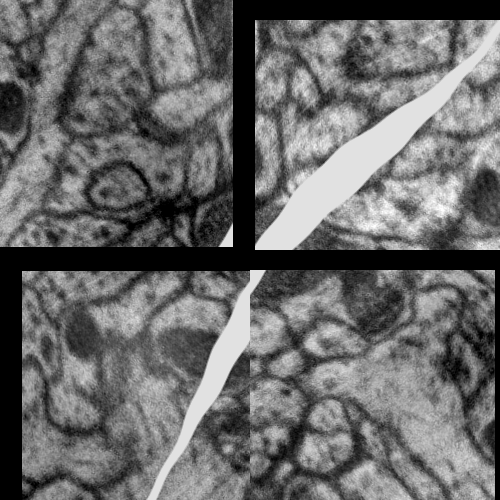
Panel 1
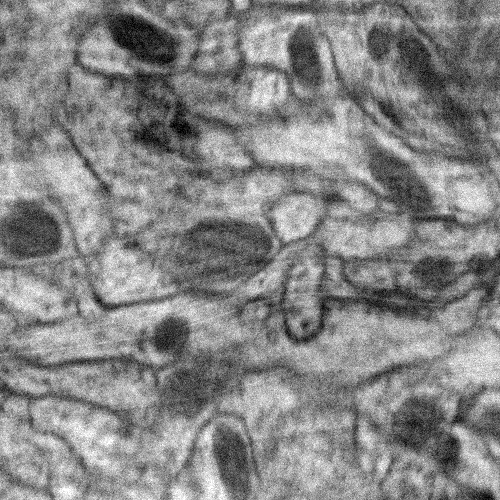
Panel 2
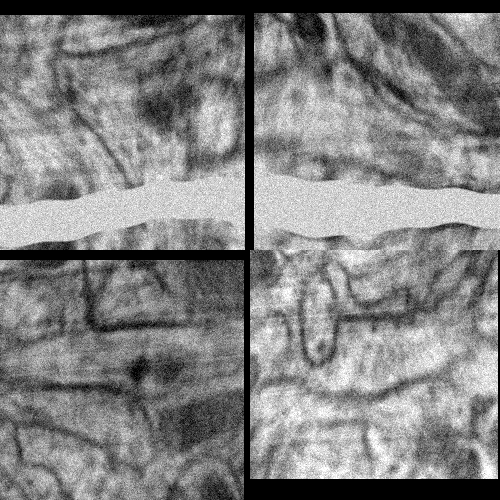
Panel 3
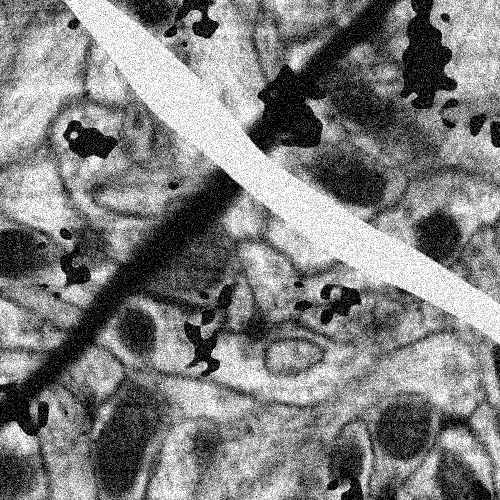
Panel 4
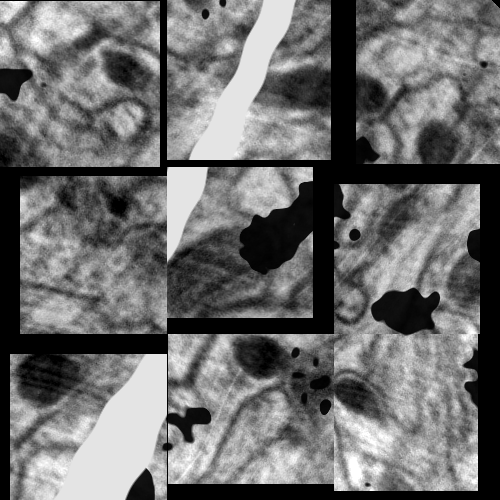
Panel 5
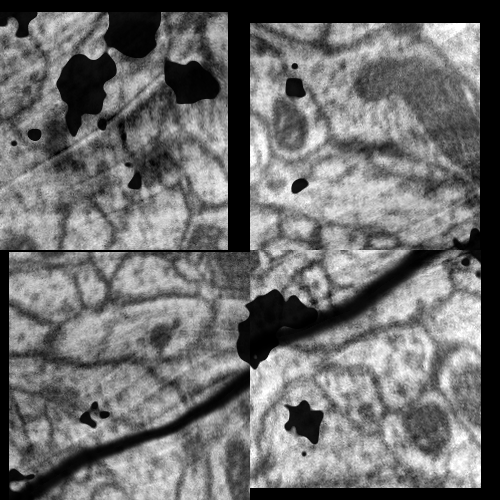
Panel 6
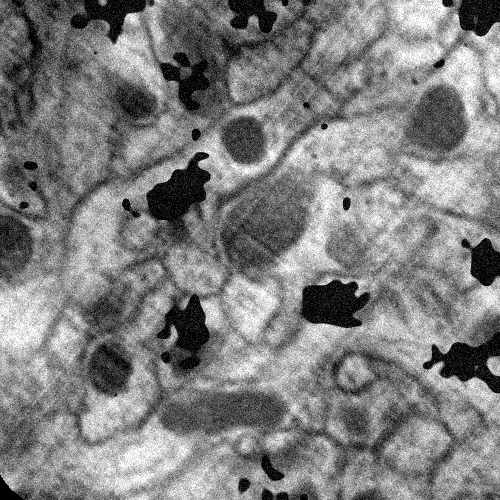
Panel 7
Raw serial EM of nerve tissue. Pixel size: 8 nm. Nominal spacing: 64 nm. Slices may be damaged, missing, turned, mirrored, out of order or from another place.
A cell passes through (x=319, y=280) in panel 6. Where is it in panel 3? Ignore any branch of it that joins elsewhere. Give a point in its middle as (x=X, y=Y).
(x=345, y=300)

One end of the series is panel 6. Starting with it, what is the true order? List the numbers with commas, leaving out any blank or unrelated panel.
6, 3, 2, 5, 7, 4, 1

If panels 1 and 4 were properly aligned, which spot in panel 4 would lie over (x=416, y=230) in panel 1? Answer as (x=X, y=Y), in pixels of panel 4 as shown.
(x=105, y=271)

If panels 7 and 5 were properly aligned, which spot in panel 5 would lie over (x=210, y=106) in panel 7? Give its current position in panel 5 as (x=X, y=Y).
(x=304, y=383)

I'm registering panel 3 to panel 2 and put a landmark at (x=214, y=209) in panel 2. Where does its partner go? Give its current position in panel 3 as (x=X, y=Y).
(x=211, y=244)

